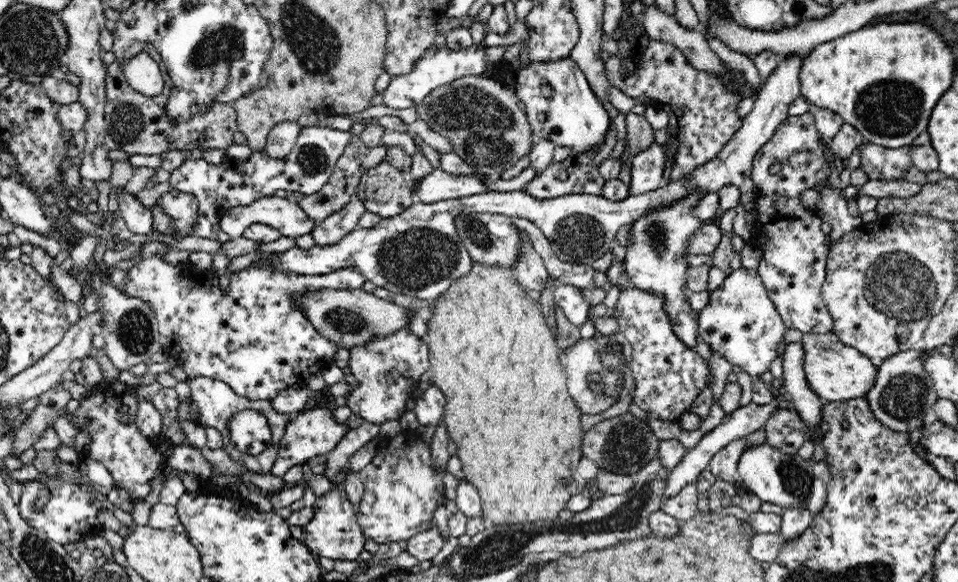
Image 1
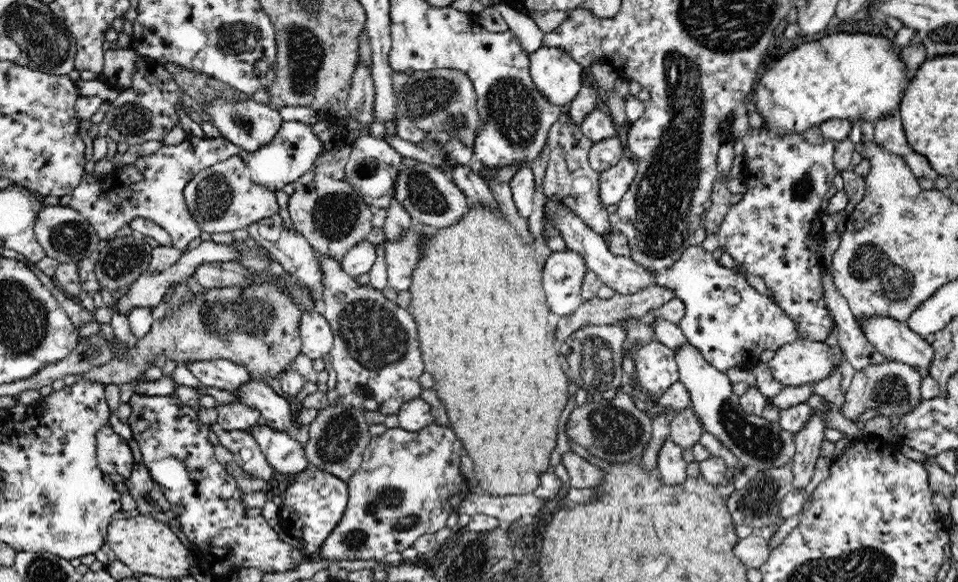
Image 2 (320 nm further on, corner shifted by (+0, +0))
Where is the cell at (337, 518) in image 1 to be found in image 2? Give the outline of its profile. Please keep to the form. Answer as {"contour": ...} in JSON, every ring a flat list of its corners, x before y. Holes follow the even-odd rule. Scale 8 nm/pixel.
{"contour":[[309,468,291,476,290,484,282,496,279,523,288,535,301,540,305,548,303,553,308,558,317,555,346,510,349,499,347,483,329,472]]}

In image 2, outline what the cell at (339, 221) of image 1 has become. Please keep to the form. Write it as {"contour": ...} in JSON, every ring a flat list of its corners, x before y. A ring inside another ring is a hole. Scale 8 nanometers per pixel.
{"contour":[[319,255,324,283,322,298,325,308,322,314,329,322,334,335,334,346,330,350,334,376,337,376,335,389,339,394,340,405,358,408,361,411,378,410,383,415,398,414,400,407,408,401,420,398,423,390,420,375,425,371,422,360,417,322,409,310,388,300,383,291,368,285,356,283,356,278,344,272,341,263,331,256]]}

